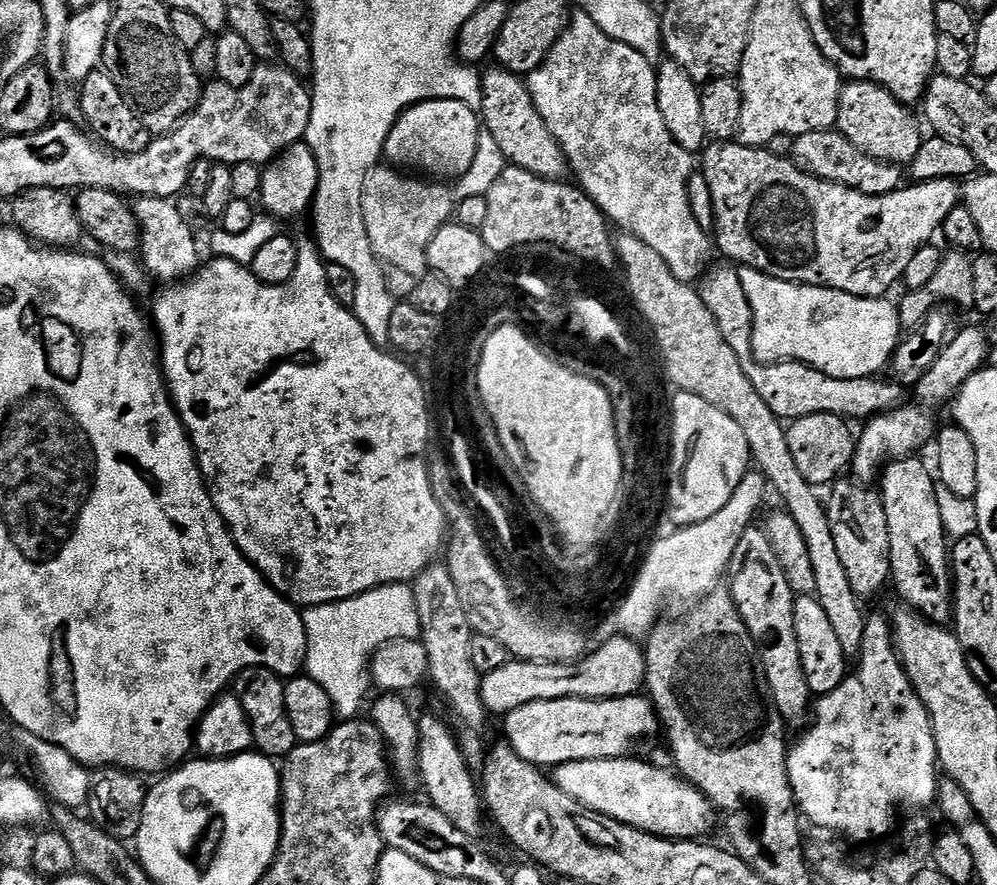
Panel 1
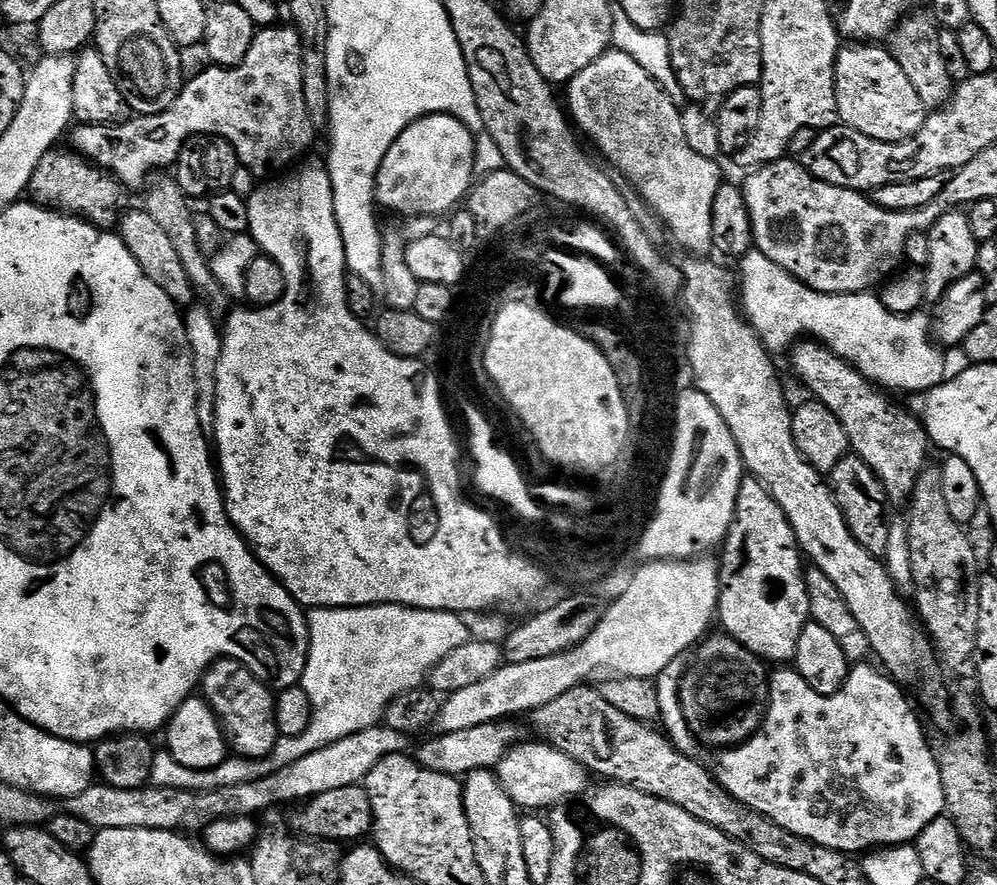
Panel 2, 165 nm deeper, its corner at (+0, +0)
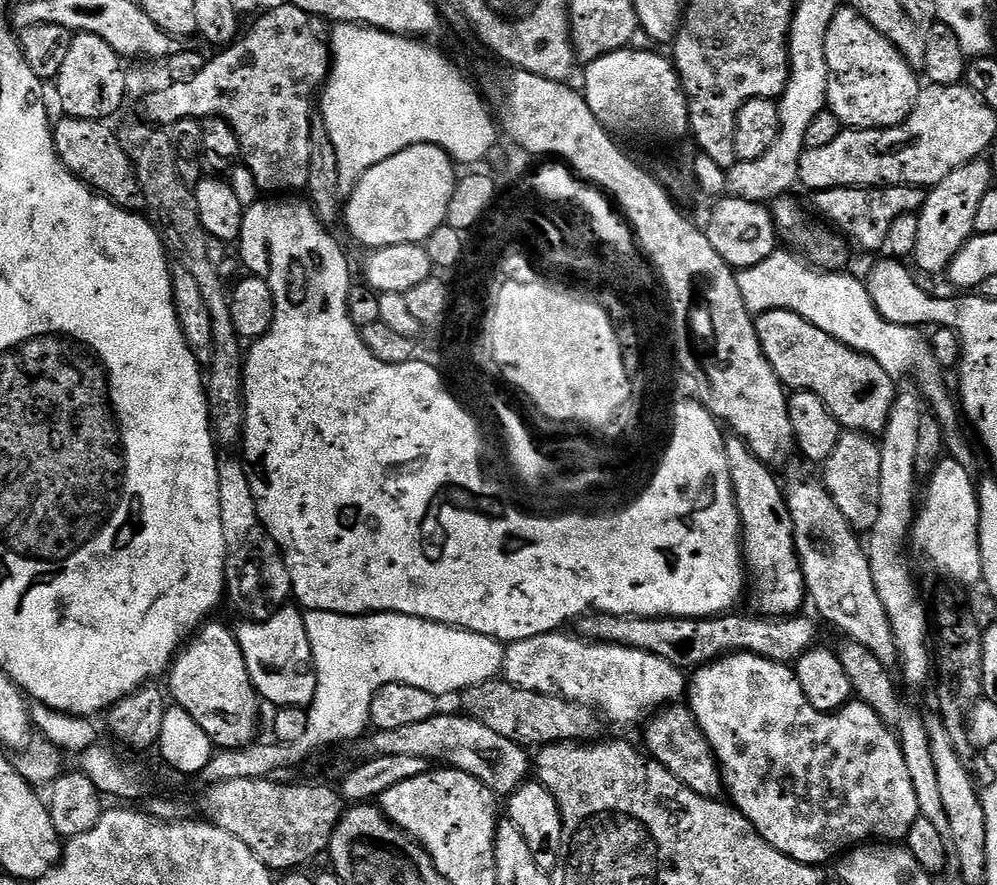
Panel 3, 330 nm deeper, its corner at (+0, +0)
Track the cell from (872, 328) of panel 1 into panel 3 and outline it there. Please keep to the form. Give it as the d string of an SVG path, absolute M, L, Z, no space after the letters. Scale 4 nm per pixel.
M778 250L770 254L770 258L758 262L758 266L739 269L736 272L736 281L749 312L753 314L774 310L798 314L818 326L818 330L826 330L826 334L830 334L835 340L873 356L893 378L908 376L915 368L920 368L918 391L924 397L931 415L944 428L947 455L958 461L966 474L973 478L979 477L980 460L972 453L972 444L968 441L963 426L959 424L959 420L962 420L961 409L940 377L942 369L932 357L929 337L923 336L916 329L919 327L909 326L907 323L891 324L874 306L867 283L863 279L855 280L852 276L844 275L848 274L843 271L823 271L809 264L795 251Z

